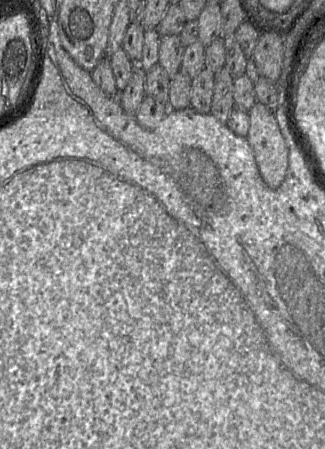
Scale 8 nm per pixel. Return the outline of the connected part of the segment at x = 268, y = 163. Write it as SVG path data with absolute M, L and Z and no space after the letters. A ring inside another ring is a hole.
M260 102L248 111L249 131L246 136L264 183L277 189L288 168L288 147L274 112Z

